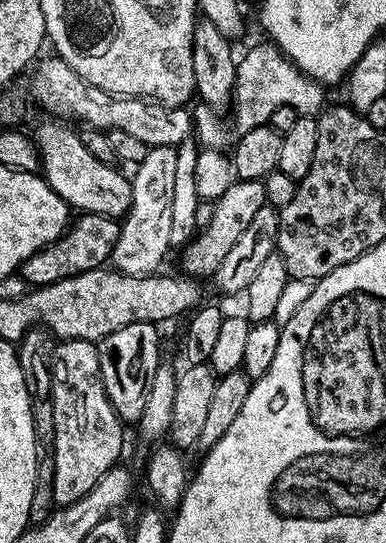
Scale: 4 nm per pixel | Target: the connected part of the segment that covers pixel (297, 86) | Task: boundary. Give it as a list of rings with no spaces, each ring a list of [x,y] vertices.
[[[271,41],[256,43],[242,55],[242,74],[232,94],[230,112],[236,122],[237,132],[243,133],[267,124],[270,113],[282,105],[290,105],[301,117],[312,117],[325,106],[325,88],[315,79],[305,75],[284,56],[283,51]]]

